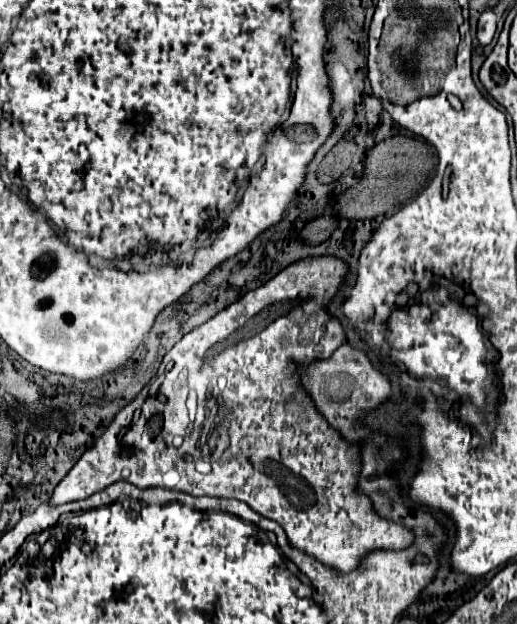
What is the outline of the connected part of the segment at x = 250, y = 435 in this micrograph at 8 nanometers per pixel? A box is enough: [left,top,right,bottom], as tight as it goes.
[49,257,413,573]

